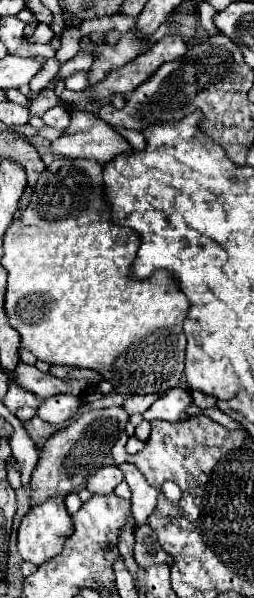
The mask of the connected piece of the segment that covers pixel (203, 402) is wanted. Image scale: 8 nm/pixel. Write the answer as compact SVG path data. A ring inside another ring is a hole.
M191 391L191 395L193 395L193 403L199 409L211 409L211 407L217 405L215 397L211 397L211 395L203 395L203 393L197 393L197 391Z

